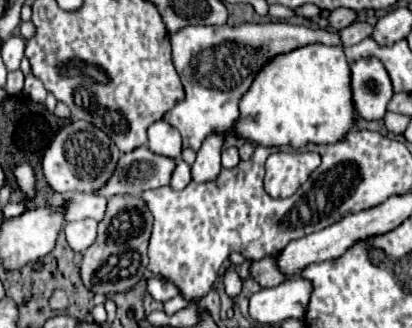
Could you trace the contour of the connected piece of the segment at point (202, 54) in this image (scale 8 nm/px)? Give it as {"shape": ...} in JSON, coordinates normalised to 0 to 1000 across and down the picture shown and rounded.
{"shape":[[[694,67],[583,79],[456,79],[413,110],[417,189],[447,262],[447,299],[398,348],[398,366],[442,409],[442,451],[485,457],[510,409],[553,402],[578,366],[578,305],[607,268],[621,220],[670,165],[738,134],[825,134],[816,98]]]}

